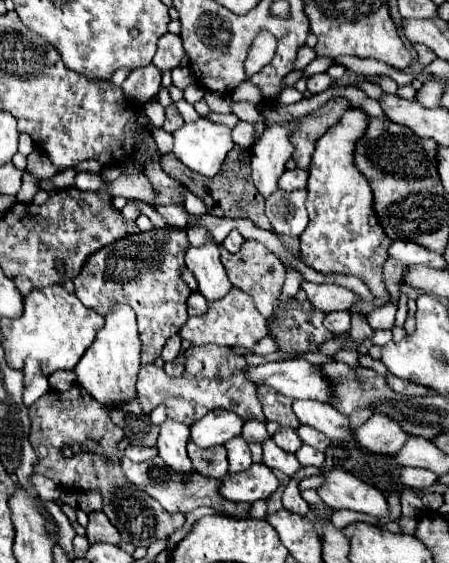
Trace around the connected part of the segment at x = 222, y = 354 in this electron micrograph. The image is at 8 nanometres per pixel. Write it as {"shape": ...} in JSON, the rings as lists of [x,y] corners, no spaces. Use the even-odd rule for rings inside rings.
{"shape":[[[191,346],[191,356],[185,362],[185,374],[181,378],[171,378],[163,368],[141,366],[139,370],[139,400],[143,412],[151,412],[161,402],[167,404],[167,416],[175,418],[187,426],[201,420],[207,412],[223,408],[239,414],[243,420],[263,420],[263,410],[255,394],[255,386],[243,376],[247,362],[229,348],[221,346]]]}

